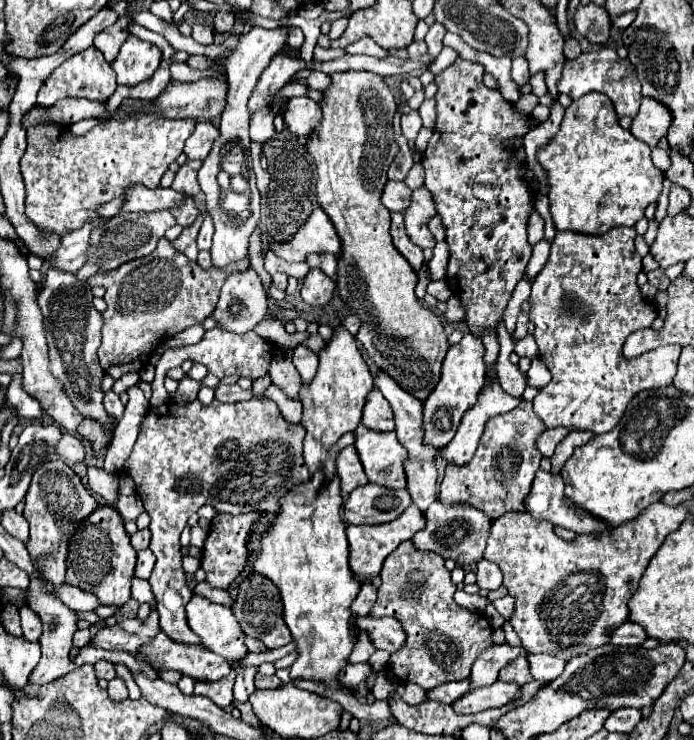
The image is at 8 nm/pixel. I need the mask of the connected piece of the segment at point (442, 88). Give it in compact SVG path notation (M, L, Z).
M456 58L442 74L436 76L436 124L428 148L422 154L422 166L426 170L424 186L432 192L438 208L438 216L446 228L446 242L450 250L450 260L446 268L446 282L456 298L466 308L466 322L472 334L482 336L486 346L486 366L498 358L498 338L496 324L500 322L504 308L512 296L514 286L524 276L526 264L532 254L532 246L526 240L526 226L530 214L536 206L536 192L524 182L522 166L514 152L516 138L524 138L530 130L538 128L532 116L526 116L514 108L498 90L486 88L482 82L482 64Z

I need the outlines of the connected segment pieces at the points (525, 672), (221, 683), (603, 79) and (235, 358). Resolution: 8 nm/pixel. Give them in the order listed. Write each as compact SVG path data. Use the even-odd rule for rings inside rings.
M518 658L518 662L512 662L510 666L506 666L506 670L500 670L500 680L502 682L514 682L518 686L524 686L526 682L532 682L532 674L530 674L530 666L526 658Z
M232 668L232 672L216 682L196 682L196 692L200 696L208 696L210 700L214 700L220 708L228 708L232 704L232 688L234 688L234 680L236 680L236 668Z
M600 48L600 50L580 54L578 58L564 62L564 70L562 70L562 76L558 80L558 92L568 94L570 98L576 100L592 90L606 94L612 100L616 114L620 118L624 118L624 116L634 118L638 114L638 106L640 106L642 96L640 96L640 82L636 78L634 64L628 58L618 58L616 50Z
M216 326L204 334L202 342L192 344L192 346L176 346L176 348L164 352L162 362L158 362L158 366L156 366L156 378L152 382L152 396L149 400L150 406L160 406L170 400L170 395L164 387L166 370L180 366L184 360L192 360L192 362L200 362L200 364L204 362L204 366L210 370L210 374L214 374L218 378L236 374L236 376L246 376L250 380L256 380L256 378L268 374L268 366L276 354L278 354L278 346L272 344L270 340L258 336L254 330L250 330L246 334L234 334L234 332L228 332L228 330L222 330L220 326Z

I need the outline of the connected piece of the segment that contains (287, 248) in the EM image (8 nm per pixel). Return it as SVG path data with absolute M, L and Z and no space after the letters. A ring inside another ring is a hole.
M314 208L310 218L290 240L270 242L270 250L290 262L302 262L306 260L306 254L312 252L330 252L338 256L338 234L334 234L330 218L320 208Z

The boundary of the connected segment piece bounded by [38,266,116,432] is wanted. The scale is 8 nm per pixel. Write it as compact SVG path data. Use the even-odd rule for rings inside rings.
M50 266L46 272L44 288L38 296L38 304L46 322L46 338L50 346L50 370L62 382L62 390L72 400L74 408L84 416L102 422L102 426L110 432L116 428L114 418L102 406L102 378L104 370L98 362L98 346L100 346L100 328L102 314L92 304L94 296L86 290L84 282L76 278L72 272L64 272L56 266Z

